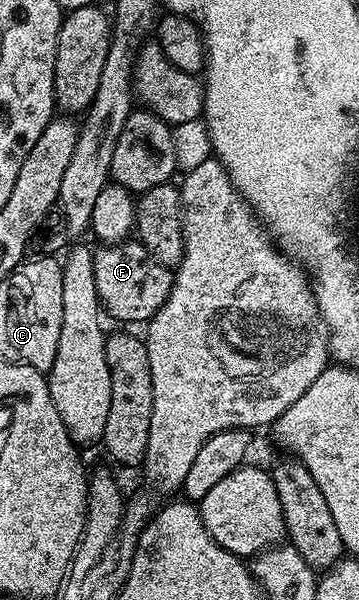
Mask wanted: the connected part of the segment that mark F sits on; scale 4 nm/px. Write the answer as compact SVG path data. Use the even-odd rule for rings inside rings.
M112 243L95 254L93 263L97 295L103 308L120 321L147 323L159 312L172 294L174 273L169 266L160 265L139 243Z

